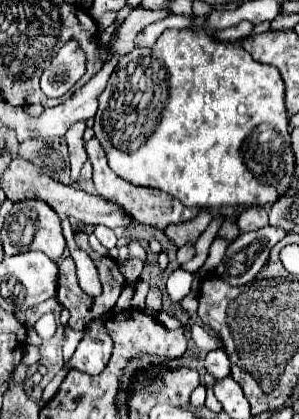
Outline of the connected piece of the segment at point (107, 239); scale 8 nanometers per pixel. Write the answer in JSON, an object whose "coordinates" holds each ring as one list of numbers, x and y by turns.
{"coordinates":[[95,226,95,232,93,232,93,234,97,236,97,240,99,240,107,250,111,250,111,248,117,246,117,236,115,236,115,232,113,232,111,228]]}

